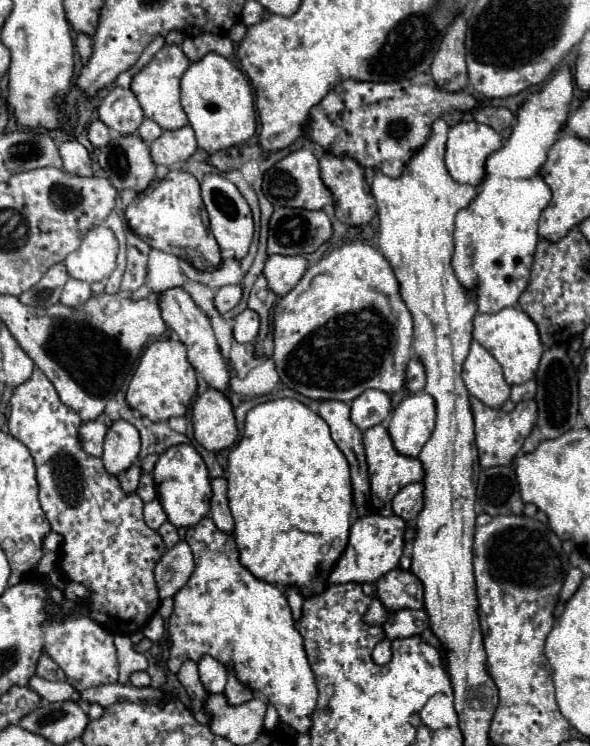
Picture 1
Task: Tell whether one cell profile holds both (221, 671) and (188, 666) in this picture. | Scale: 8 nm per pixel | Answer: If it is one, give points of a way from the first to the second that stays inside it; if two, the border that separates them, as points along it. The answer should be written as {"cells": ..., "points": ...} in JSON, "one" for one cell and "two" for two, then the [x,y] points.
{"cells":"two","points":[[198,663],[199,678],[201,679],[201,682],[203,683],[203,686],[205,687],[205,690],[208,693]]}

